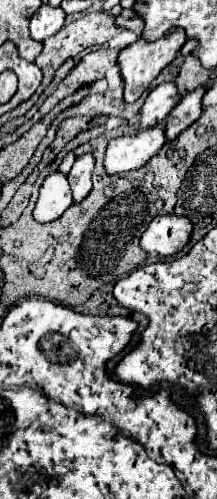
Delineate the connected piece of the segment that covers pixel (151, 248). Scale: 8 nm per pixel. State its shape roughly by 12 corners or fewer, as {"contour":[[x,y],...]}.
{"contour":[[158,215],[140,237],[146,253],[170,257],[190,239],[186,217]]}

